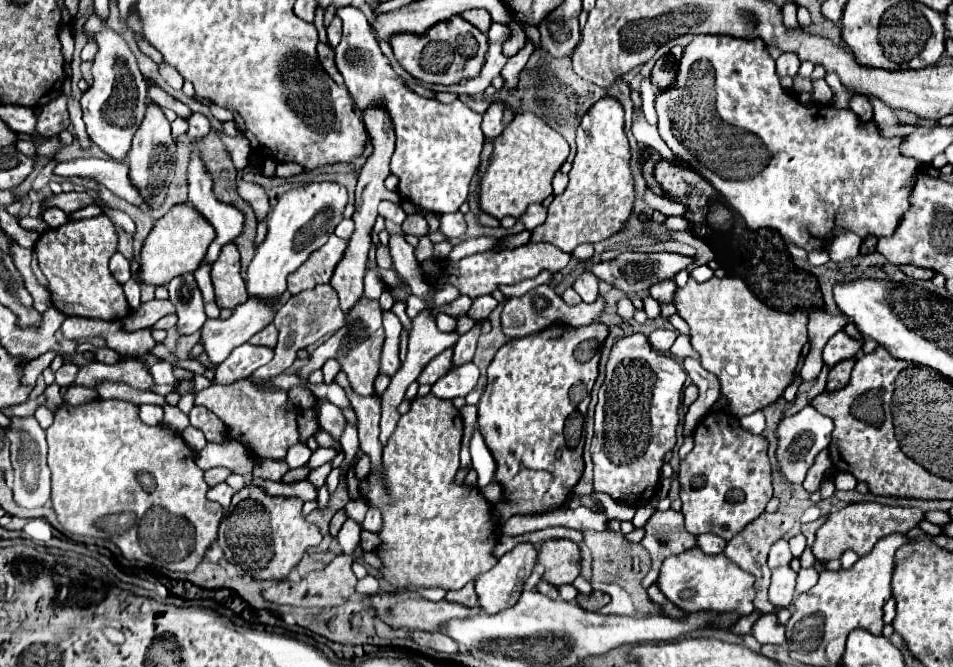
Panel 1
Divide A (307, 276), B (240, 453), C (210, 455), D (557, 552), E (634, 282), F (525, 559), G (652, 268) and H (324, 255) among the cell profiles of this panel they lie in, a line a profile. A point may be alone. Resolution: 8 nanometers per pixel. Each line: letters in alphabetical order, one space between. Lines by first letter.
A H
B C
D
E G
F

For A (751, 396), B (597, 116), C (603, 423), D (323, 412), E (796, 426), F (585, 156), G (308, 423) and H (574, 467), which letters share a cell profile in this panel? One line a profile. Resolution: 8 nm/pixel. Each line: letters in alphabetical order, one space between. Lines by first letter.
A
B F
C
D
E
G
H

